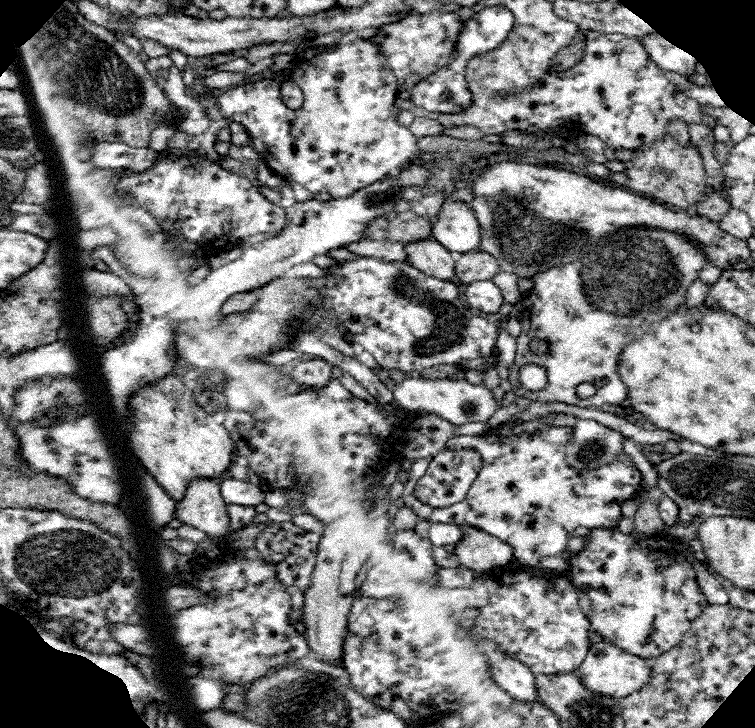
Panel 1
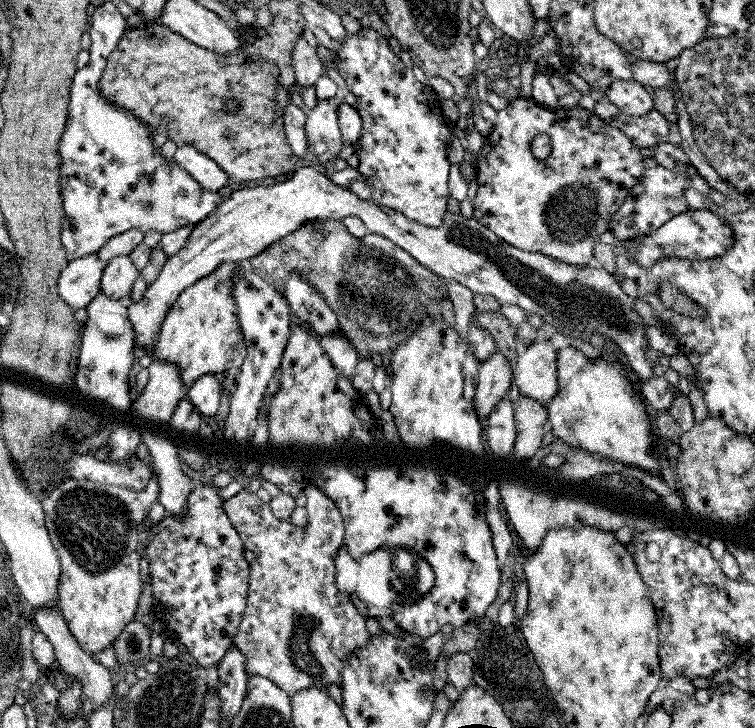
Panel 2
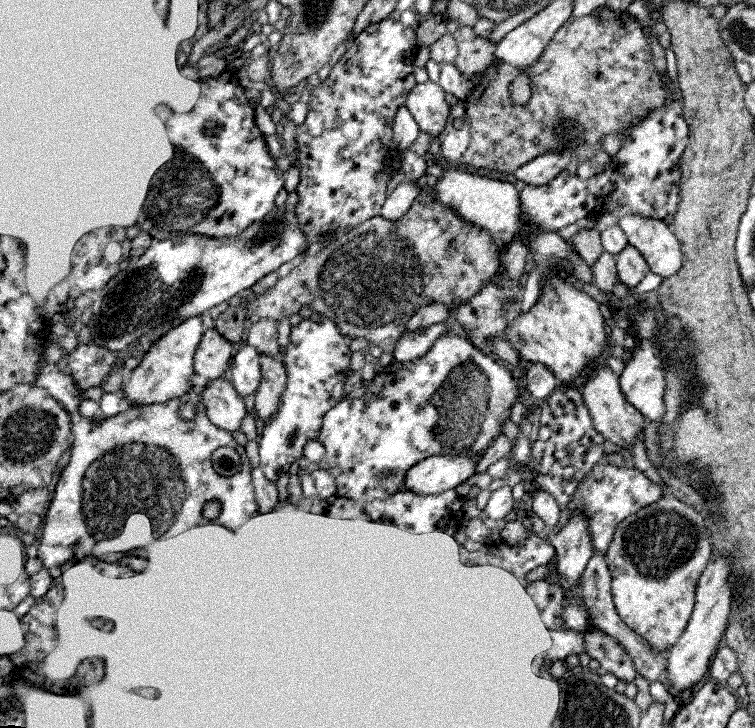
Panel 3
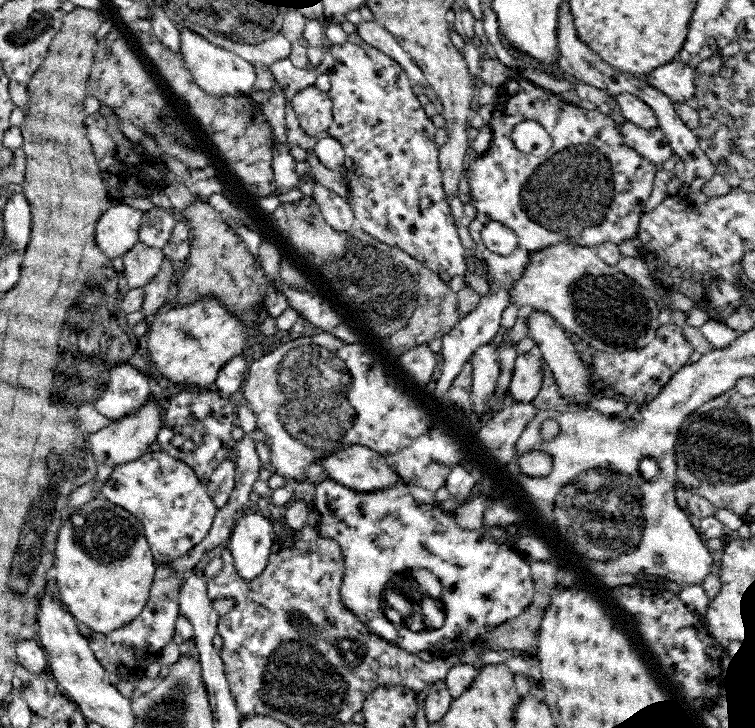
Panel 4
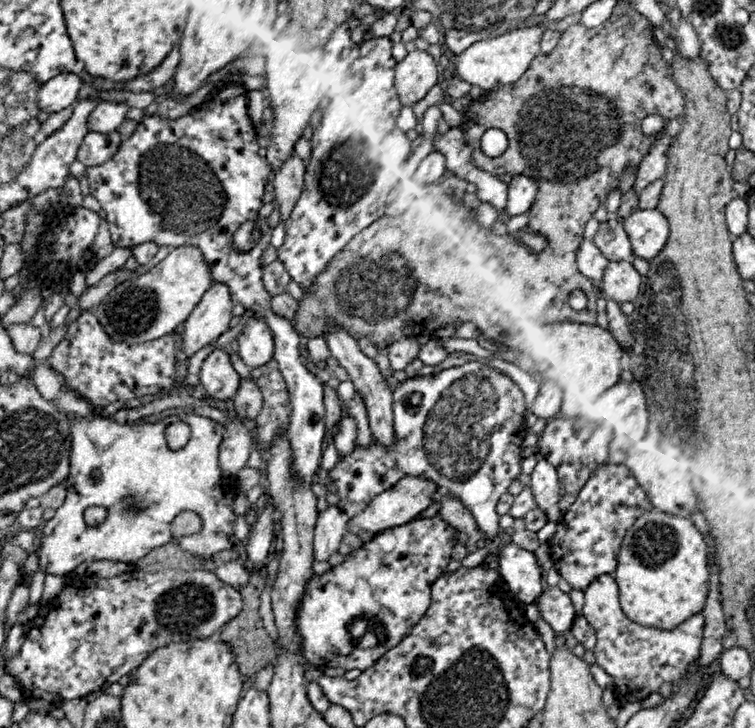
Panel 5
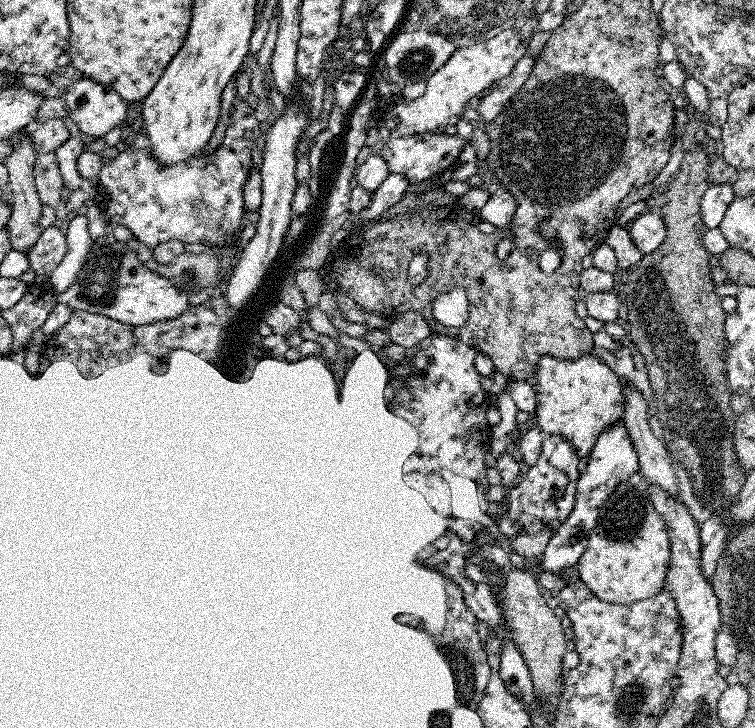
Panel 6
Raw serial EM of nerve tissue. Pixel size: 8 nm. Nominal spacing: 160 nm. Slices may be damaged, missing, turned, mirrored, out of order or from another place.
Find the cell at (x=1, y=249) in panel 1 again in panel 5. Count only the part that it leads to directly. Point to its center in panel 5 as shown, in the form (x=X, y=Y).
(x=502, y=60)

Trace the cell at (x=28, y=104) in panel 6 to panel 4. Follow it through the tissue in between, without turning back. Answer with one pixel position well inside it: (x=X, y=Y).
(x=676, y=80)

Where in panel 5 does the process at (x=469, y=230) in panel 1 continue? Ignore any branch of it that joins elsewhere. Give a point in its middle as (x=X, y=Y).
(x=221, y=381)

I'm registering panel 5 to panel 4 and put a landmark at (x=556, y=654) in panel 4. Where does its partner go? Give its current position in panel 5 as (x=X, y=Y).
(x=225, y=676)

